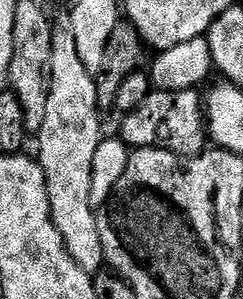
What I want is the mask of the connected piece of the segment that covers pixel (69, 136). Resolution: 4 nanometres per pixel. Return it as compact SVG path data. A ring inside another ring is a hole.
M57 31L53 35L48 74L50 79L46 118L42 118L38 133L38 163L44 171L46 190L50 198L50 214L58 234L62 234L62 242L70 258L82 271L96 274L105 267L105 262L102 240L98 238L96 212L90 206L90 170L94 162L94 150L98 150L102 139L102 109L96 103L96 81L93 73L88 72L86 66L82 66L71 31Z

